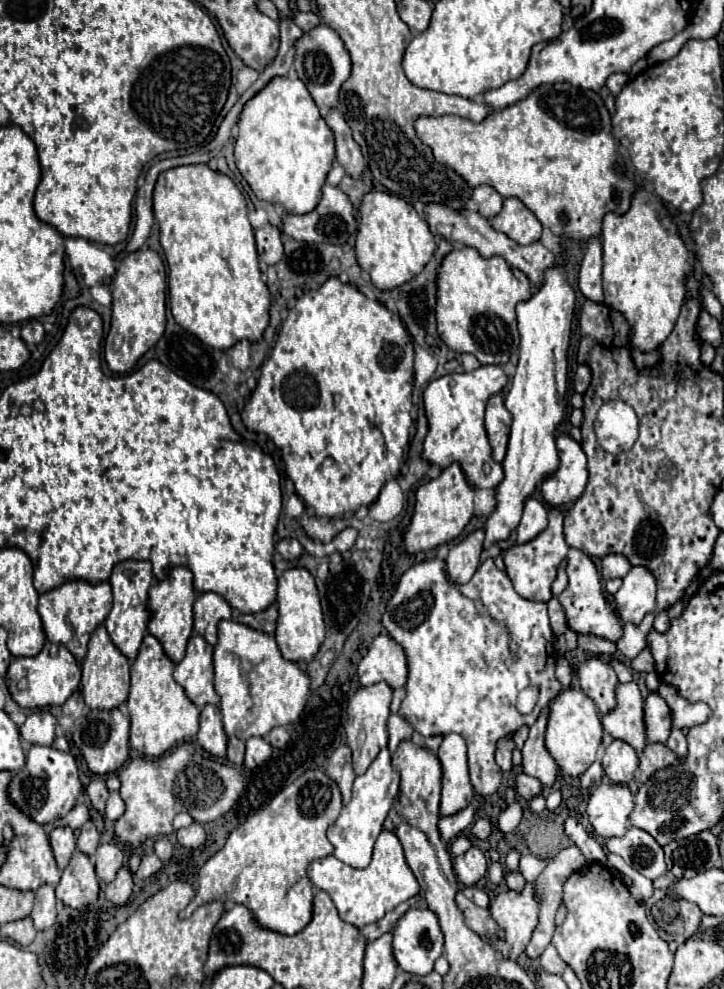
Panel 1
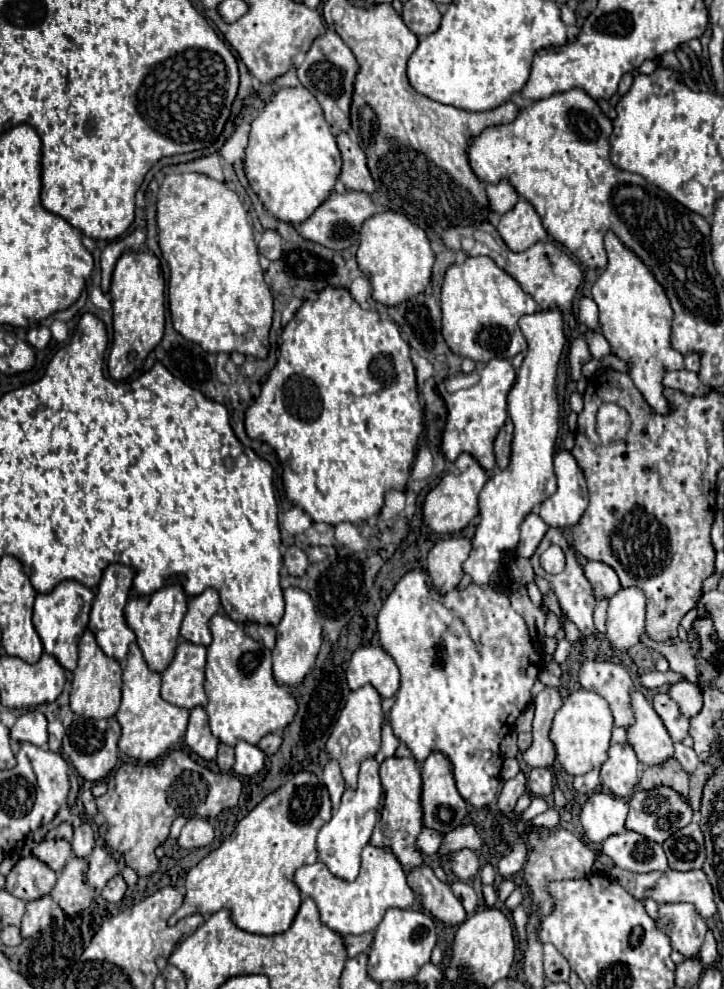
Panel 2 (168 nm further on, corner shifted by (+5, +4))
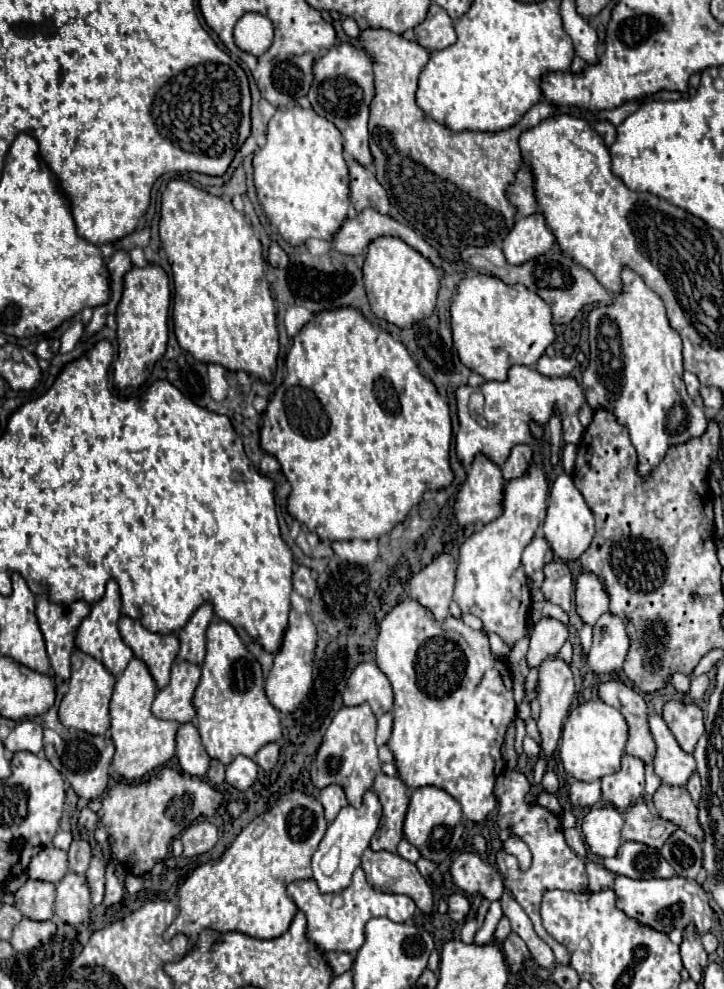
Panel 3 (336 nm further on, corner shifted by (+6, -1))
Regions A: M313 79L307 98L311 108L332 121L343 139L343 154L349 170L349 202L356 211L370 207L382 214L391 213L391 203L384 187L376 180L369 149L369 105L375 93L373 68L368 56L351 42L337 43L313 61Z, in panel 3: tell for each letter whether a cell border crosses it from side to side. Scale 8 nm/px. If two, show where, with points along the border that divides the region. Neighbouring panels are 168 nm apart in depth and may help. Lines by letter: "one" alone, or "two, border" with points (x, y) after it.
A: two, border (347, 159), (351, 157), (362, 164), (372, 166)

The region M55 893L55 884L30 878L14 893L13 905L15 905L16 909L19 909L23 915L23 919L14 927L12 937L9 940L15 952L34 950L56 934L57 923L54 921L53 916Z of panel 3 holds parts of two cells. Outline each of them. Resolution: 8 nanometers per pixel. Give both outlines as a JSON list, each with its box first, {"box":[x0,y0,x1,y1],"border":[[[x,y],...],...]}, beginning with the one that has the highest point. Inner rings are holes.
[{"box":[14,879,55,921],"border":[[[30,879],[14,893],[14,904],[23,917],[38,921],[54,919],[55,884],[38,879]]]},{"box":[9,917,57,952],"border":[[[29,917],[16,924],[9,943],[15,952],[26,952],[34,950],[46,940],[56,934],[57,923],[54,919],[38,921]]]}]

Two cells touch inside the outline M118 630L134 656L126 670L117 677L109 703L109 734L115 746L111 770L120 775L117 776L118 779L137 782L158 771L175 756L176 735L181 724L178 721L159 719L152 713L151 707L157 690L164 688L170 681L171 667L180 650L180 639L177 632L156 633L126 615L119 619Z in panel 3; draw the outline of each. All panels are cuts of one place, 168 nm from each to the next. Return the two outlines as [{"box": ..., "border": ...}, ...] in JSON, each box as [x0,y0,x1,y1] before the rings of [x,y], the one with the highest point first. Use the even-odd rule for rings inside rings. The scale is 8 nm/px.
[{"box":[118,615,180,690],"border":[[[126,615],[121,616],[118,630],[122,640],[132,649],[135,657],[142,659],[150,670],[157,690],[168,685],[171,667],[177,660],[180,639],[177,632],[156,633],[146,629],[138,620]]]},{"box":[109,656,181,782],"border":[[[133,656],[126,670],[117,677],[109,703],[109,734],[115,746],[111,770],[120,775],[118,779],[129,782],[146,779],[175,756],[176,735],[181,724],[178,721],[159,719],[152,713],[151,707],[156,695],[157,685],[150,670],[142,659]]]}]

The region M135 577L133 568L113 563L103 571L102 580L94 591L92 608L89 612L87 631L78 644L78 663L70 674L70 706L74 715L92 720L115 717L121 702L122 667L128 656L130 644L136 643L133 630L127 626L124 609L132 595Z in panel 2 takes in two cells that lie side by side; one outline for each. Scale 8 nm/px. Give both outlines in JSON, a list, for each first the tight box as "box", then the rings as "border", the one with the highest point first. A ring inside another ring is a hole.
[{"box":[87,563,136,663],"border":[[[113,563],[103,571],[102,580],[94,591],[92,608],[89,612],[89,622],[87,629],[95,635],[95,641],[99,648],[105,652],[109,658],[124,663],[128,656],[130,644],[136,643],[136,636],[133,630],[127,626],[124,616],[124,609],[128,598],[132,595],[132,583],[135,577],[133,568],[124,564]]]},{"box":[70,629,123,720],"border":[[[87,629],[78,644],[78,663],[70,674],[71,692],[70,706],[74,715],[92,720],[115,717],[121,702],[123,664],[109,658],[99,648],[93,632]]]}]

